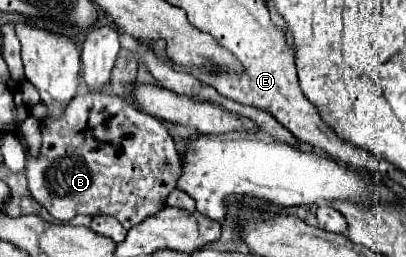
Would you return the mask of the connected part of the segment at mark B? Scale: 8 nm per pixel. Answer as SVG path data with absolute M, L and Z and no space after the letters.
M79 92L73 102L65 106L61 116L45 118L45 124L41 124L41 136L41 150L27 160L25 174L31 196L57 220L67 222L77 214L111 214L129 230L147 216L159 212L165 206L169 192L175 190L181 162L173 138L157 118L139 112L121 96L107 92Z

